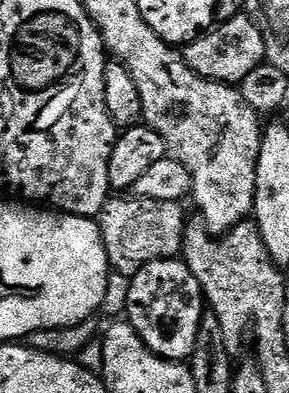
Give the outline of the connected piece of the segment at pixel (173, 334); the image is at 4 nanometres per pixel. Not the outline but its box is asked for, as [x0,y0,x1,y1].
[127,259,206,362]

